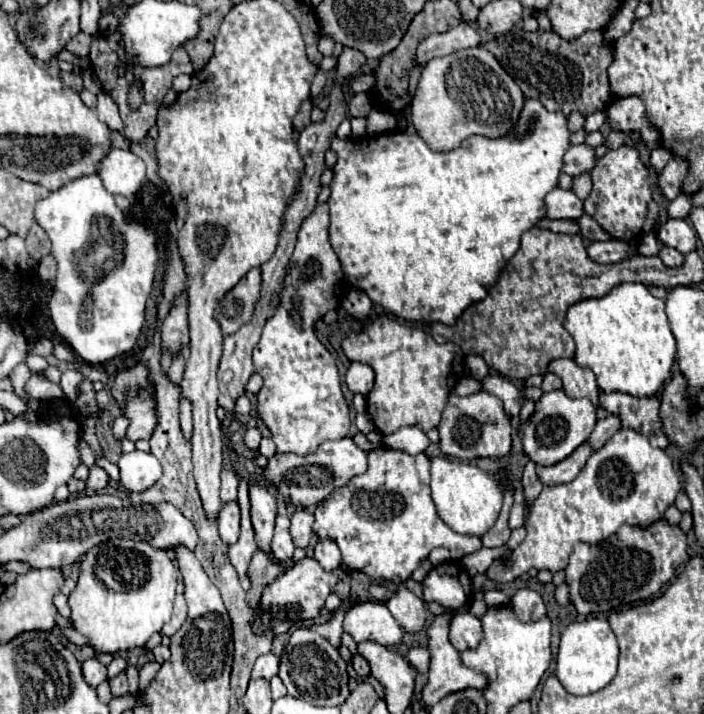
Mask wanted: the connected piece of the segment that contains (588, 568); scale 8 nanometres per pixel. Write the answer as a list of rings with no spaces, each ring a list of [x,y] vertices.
[[[665,517],[647,527],[623,525],[615,535],[599,545],[575,545],[565,569],[571,601],[581,615],[589,615],[607,613],[621,605],[649,599],[659,593],[661,587],[675,575],[677,567],[687,561],[687,535],[679,525],[667,523]]]

